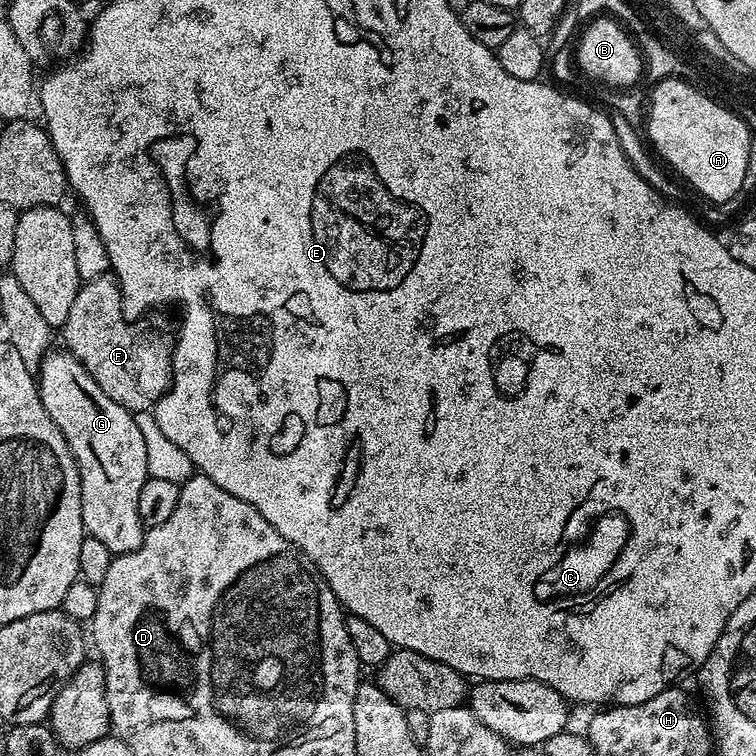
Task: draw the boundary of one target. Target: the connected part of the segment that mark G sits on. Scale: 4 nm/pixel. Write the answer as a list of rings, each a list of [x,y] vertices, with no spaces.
[[[49,351],[40,362],[38,387],[42,406],[46,406],[46,414],[50,414],[50,418],[66,438],[72,457],[76,459],[76,468],[80,471],[84,531],[87,535],[98,538],[98,542],[106,545],[106,550],[117,556],[133,552],[138,550],[146,531],[138,514],[138,494],[142,494],[142,486],[150,478],[147,470],[146,443],[138,426],[135,425],[133,413],[118,406],[114,398],[109,398],[102,391],[102,386],[98,386],[94,378],[90,378],[87,370],[68,351],[59,351]]]

